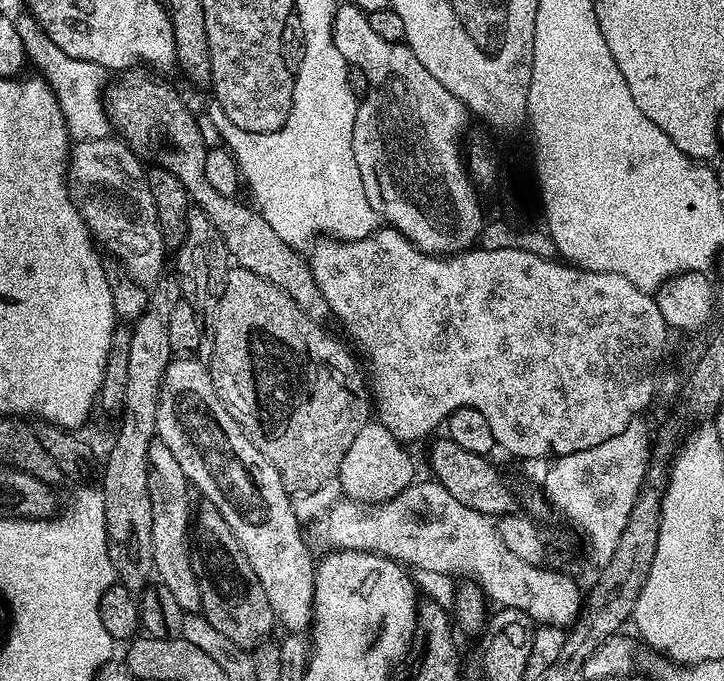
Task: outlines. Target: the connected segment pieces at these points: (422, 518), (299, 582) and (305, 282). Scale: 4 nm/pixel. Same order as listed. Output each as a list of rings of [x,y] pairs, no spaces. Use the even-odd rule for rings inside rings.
[[[437,479],[422,480],[413,482],[384,504],[357,504],[340,498],[312,524],[317,523],[311,539],[316,539],[324,550],[375,552],[420,572],[473,575],[496,606],[517,608],[540,626],[568,626],[577,619],[582,611],[582,590],[567,576],[567,571],[522,562],[522,558],[510,554],[489,517],[462,505]]]
[[[176,358],[173,359],[172,363],[168,365],[168,369],[166,370],[166,374],[164,375],[164,381],[162,382],[162,386],[160,387],[160,405],[158,406],[158,418],[156,419],[156,435],[158,439],[160,439],[162,442],[166,442],[166,446],[170,446],[170,454],[174,454],[174,458],[178,458],[178,466],[182,466],[182,474],[186,474],[186,478],[188,479],[189,485],[191,485],[191,487],[195,489],[195,491],[197,488],[198,491],[205,492],[205,494],[208,495],[209,502],[212,503],[209,505],[211,505],[215,512],[217,512],[218,514],[222,514],[222,518],[226,518],[226,522],[230,526],[230,530],[234,534],[234,538],[237,540],[237,542],[240,543],[240,548],[246,554],[246,558],[250,562],[250,566],[254,570],[254,574],[258,574],[258,582],[262,582],[262,590],[266,590],[266,598],[270,598],[270,606],[274,610],[274,614],[276,615],[277,621],[279,621],[281,625],[285,624],[285,626],[288,627],[287,631],[289,633],[307,633],[309,631],[310,625],[313,623],[314,620],[314,605],[316,603],[316,564],[314,563],[314,559],[312,560],[311,554],[308,553],[309,541],[306,539],[306,536],[306,541],[304,541],[304,536],[302,533],[300,533],[300,528],[302,528],[302,521],[297,518],[295,511],[292,508],[293,497],[290,495],[289,492],[287,492],[287,490],[285,490],[284,483],[282,482],[282,478],[280,477],[280,471],[278,471],[278,469],[273,464],[271,464],[265,456],[262,455],[262,453],[258,450],[258,446],[254,446],[254,442],[244,432],[243,428],[241,428],[240,423],[237,422],[234,417],[232,417],[231,412],[229,412],[225,404],[220,401],[220,396],[216,392],[216,388],[212,384],[211,371],[209,371],[209,369],[205,367],[205,365],[203,368],[203,366],[200,365],[198,361],[196,361],[196,358]]]
[[[128,70],[123,73],[124,76],[120,80],[120,84],[109,83],[104,93],[104,106],[108,110],[108,118],[113,129],[118,131],[119,139],[128,145],[128,149],[135,156],[139,156],[141,161],[154,162],[155,167],[170,170],[170,174],[174,174],[174,178],[178,178],[178,182],[182,182],[182,186],[188,191],[188,199],[199,211],[206,214],[206,218],[210,218],[210,222],[214,222],[214,226],[218,230],[218,234],[222,234],[224,244],[228,247],[228,255],[239,267],[250,270],[254,274],[258,274],[262,278],[269,280],[274,286],[278,286],[278,290],[282,290],[290,299],[297,304],[307,316],[314,321],[324,322],[329,319],[330,313],[326,298],[322,298],[322,290],[318,290],[318,282],[312,273],[311,263],[307,259],[304,260],[297,249],[290,247],[286,242],[282,242],[282,238],[278,238],[278,234],[270,226],[270,222],[266,222],[266,218],[260,215],[255,207],[246,205],[240,201],[240,198],[223,196],[218,194],[218,190],[214,190],[214,186],[210,186],[210,182],[206,182],[206,178],[202,178],[202,164],[206,164],[206,154],[202,152],[202,146],[206,143],[206,137],[200,133],[200,128],[196,125],[196,120],[192,117],[190,109],[184,105],[184,100],[171,88],[168,84],[155,84],[148,76],[143,76],[143,71]],[[180,128],[184,128],[184,142],[182,146],[186,150],[178,150],[178,162],[182,164],[182,168],[172,168],[172,144],[176,144],[176,136],[180,136]],[[194,152],[194,160],[198,160],[198,180],[190,178],[188,174],[184,174],[184,166],[188,164],[188,154]]]

